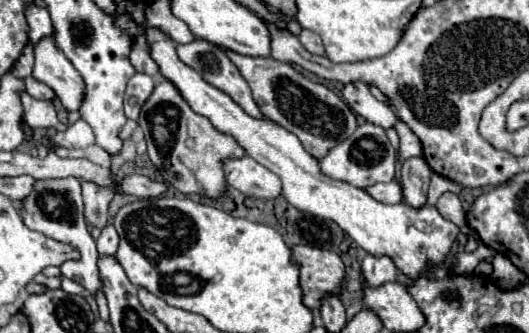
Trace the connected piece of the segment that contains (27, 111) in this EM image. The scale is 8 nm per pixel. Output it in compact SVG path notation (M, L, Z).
M20 92L20 102L24 108L24 118L32 124L30 128L56 128L62 130L62 124L56 118L54 100L36 100L26 92Z

